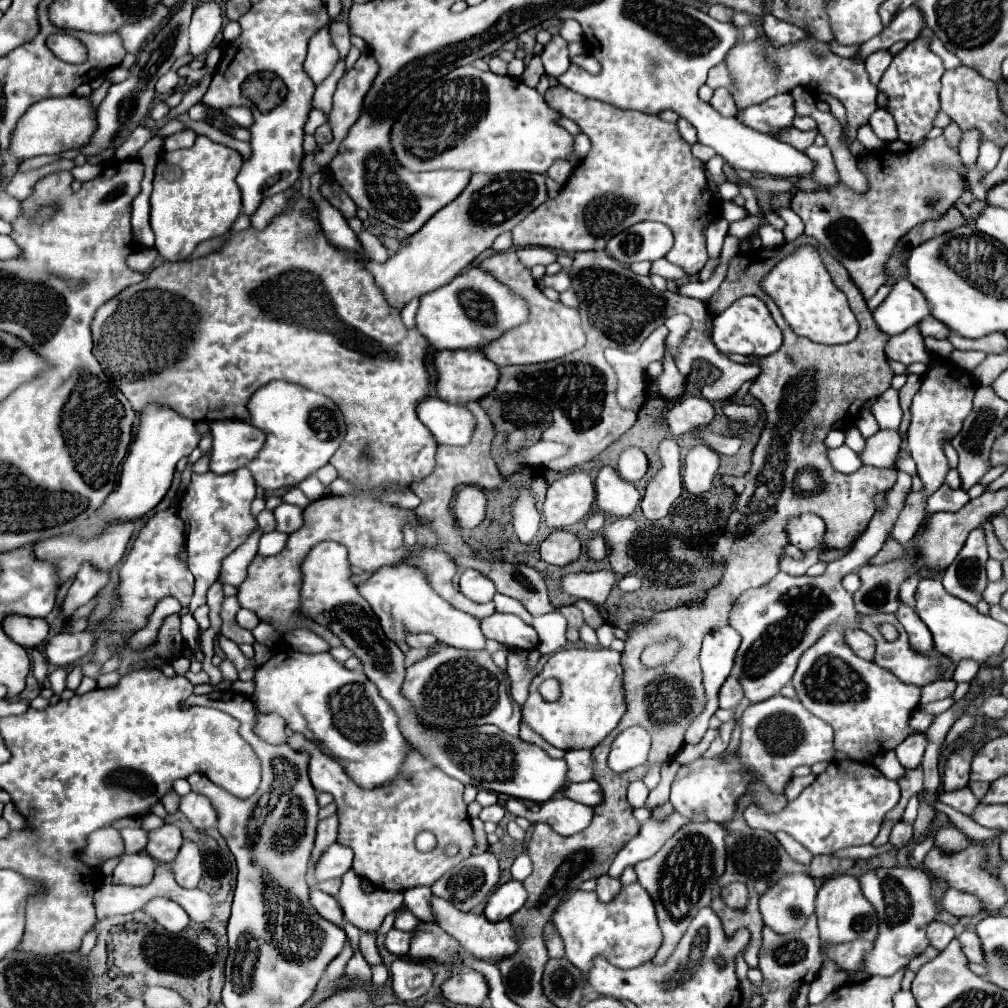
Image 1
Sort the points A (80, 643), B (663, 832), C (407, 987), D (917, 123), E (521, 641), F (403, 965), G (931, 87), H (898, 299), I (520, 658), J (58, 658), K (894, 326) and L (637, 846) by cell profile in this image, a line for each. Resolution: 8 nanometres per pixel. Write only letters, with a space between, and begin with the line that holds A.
A J
B L
C F
D G
E
H K
I

